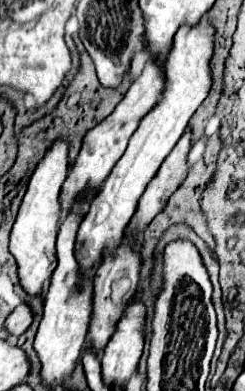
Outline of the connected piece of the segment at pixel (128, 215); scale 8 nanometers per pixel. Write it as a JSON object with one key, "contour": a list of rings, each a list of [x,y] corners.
{"contour":[[[200,21],[194,27],[182,25],[178,33],[174,35],[174,47],[166,59],[168,81],[166,81],[164,97],[142,119],[134,135],[130,137],[128,149],[114,165],[100,193],[90,203],[90,211],[78,229],[76,247],[82,247],[78,251],[78,263],[82,271],[94,269],[96,263],[102,261],[102,251],[106,247],[114,247],[114,243],[122,239],[124,227],[130,223],[138,207],[138,199],[142,197],[142,191],[146,189],[150,179],[156,175],[158,167],[162,165],[166,155],[172,151],[176,141],[182,137],[182,131],[188,127],[188,121],[194,115],[194,111],[208,97],[208,91],[212,87],[210,61],[214,55],[214,33],[216,29],[208,21]]]}

